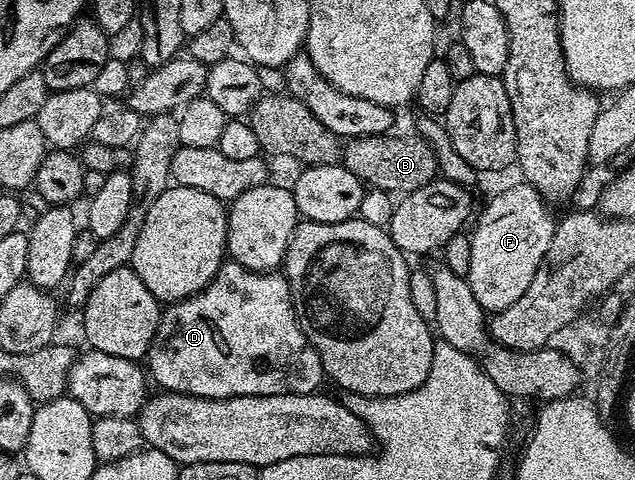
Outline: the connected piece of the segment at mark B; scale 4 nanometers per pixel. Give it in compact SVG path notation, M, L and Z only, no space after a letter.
M388 132L368 138L350 139L342 147L341 165L368 187L394 192L399 196L411 194L417 188L436 181L439 164L429 143L418 136L394 138L393 135L394 133Z

